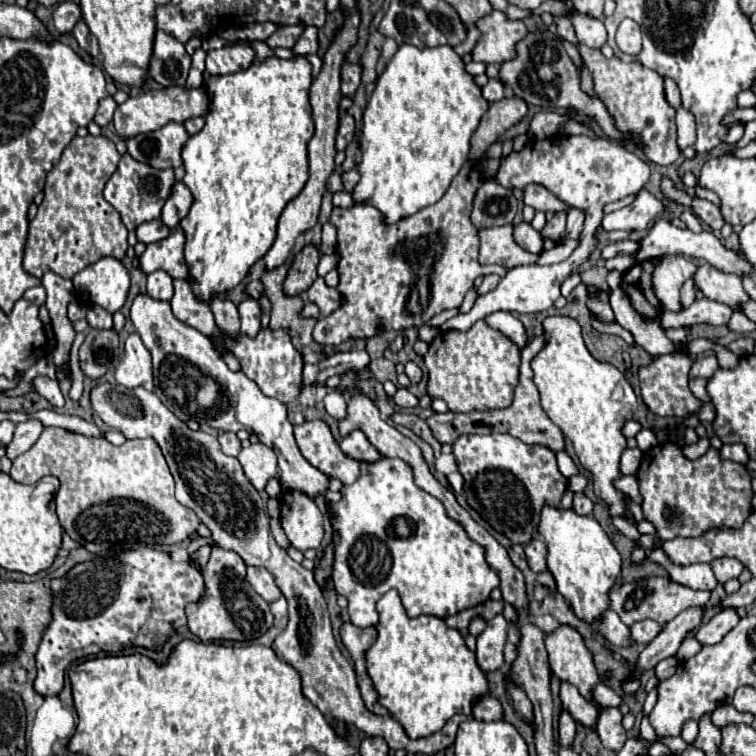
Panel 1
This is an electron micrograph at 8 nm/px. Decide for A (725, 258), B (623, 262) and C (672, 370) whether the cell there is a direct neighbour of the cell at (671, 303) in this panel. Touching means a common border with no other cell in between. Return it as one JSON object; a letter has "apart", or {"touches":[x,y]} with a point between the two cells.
{"A":{"touches":[681,256]},"B":"apart","C":"apart"}

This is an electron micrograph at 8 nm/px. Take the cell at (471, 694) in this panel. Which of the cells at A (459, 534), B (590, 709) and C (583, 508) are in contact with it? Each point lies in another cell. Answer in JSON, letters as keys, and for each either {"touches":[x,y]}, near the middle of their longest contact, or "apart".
{"A":{"touches":[403,607]},"B":"apart","C":"apart"}

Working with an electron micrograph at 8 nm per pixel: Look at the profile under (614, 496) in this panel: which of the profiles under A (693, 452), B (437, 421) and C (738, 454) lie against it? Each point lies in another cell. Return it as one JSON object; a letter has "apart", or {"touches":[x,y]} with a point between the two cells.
{"A":"apart","B":{"touches":[539,394]},"C":"apart"}

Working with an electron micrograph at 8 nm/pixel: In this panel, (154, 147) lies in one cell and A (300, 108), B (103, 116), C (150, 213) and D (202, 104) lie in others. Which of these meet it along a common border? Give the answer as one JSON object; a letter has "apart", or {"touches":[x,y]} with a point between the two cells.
{"A":{"touches":[182,149]},"B":"apart","C":{"touches":[147,163]},"D":{"touches":[154,129]}}

